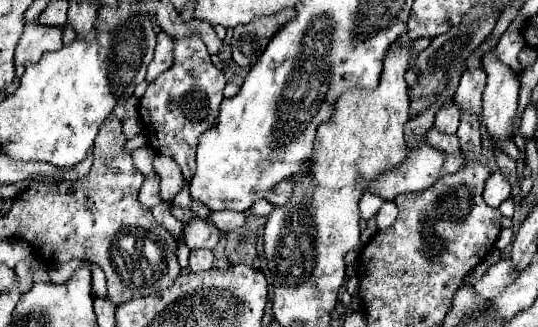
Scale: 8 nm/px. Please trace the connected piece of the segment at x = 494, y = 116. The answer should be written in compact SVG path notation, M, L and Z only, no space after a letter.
M490 52L482 58L482 68L488 74L482 124L486 126L486 134L492 140L510 140L510 128L518 108L518 78L506 64L496 60Z

